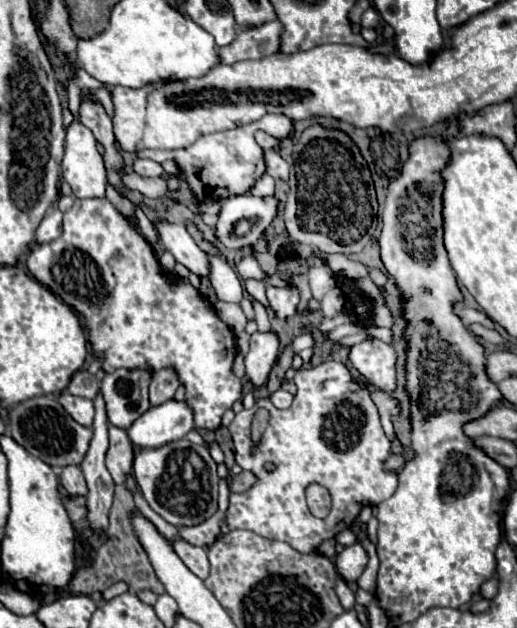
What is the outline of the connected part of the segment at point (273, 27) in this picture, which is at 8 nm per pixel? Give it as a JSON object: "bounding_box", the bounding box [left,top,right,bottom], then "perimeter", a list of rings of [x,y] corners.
{"bounding_box":[217,20,283,64],"perimeter":[[[273,20],[271,24],[263,24],[259,28],[247,28],[247,32],[239,32],[235,42],[227,48],[219,48],[217,54],[223,64],[235,64],[249,58],[263,58],[275,54],[281,48],[283,24]]]}

